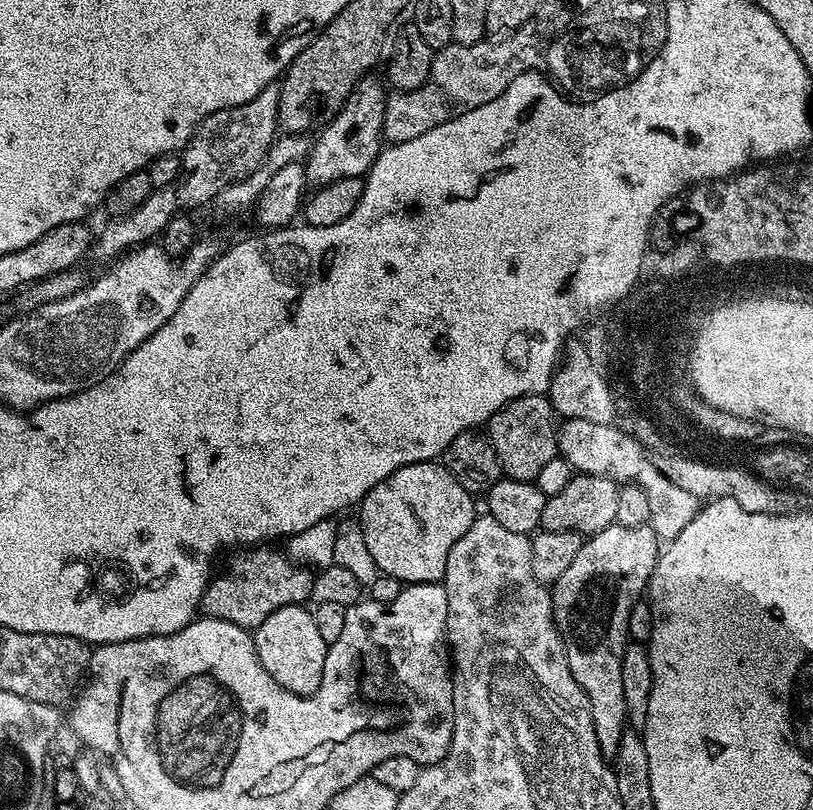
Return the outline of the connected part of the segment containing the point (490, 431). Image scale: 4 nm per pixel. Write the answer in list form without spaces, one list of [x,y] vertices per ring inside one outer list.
[[[533,394],[509,400],[486,425],[486,435],[498,454],[501,473],[510,480],[535,481],[546,462],[557,459],[558,430],[553,424],[554,409],[547,395]]]

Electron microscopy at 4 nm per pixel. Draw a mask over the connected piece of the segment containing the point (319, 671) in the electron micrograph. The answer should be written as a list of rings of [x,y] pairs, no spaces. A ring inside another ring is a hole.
[[[291,604],[274,610],[274,614],[270,614],[270,618],[266,618],[266,622],[262,622],[254,629],[254,639],[256,653],[266,670],[266,674],[270,674],[270,678],[274,678],[274,682],[278,682],[278,686],[282,686],[295,696],[313,696],[316,693],[322,682],[329,644],[322,638],[318,625],[314,623],[311,611],[304,604]]]

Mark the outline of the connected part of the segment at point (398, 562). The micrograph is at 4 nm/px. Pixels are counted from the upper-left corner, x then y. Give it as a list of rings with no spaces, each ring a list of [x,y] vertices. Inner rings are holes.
[[[424,460],[421,464],[407,464],[394,470],[394,474],[382,478],[382,482],[371,488],[358,505],[361,532],[379,571],[383,575],[398,578],[405,585],[443,581],[446,558],[450,558],[454,542],[458,542],[458,538],[470,530],[477,518],[478,509],[472,500],[475,500],[473,493],[467,492],[440,462]]]

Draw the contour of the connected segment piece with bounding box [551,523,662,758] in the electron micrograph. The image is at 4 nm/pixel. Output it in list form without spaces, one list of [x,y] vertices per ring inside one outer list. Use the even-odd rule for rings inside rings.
[[[612,524],[585,539],[566,574],[551,589],[552,618],[564,643],[570,674],[590,702],[594,734],[598,734],[598,746],[608,758],[615,757],[628,719],[626,694],[622,694],[622,654],[630,643],[630,610],[645,595],[661,551],[661,541],[651,524]]]

